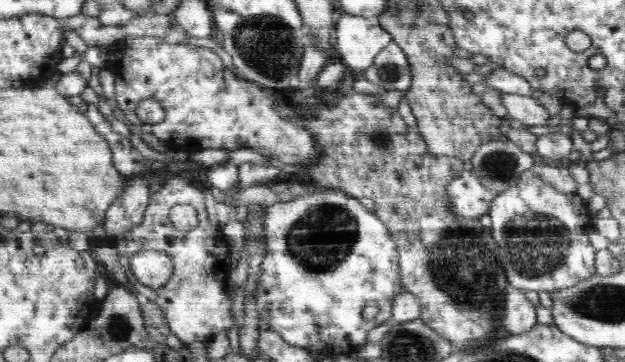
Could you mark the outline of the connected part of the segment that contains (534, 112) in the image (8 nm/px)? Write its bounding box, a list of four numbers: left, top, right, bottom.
[501,94,550,127]

